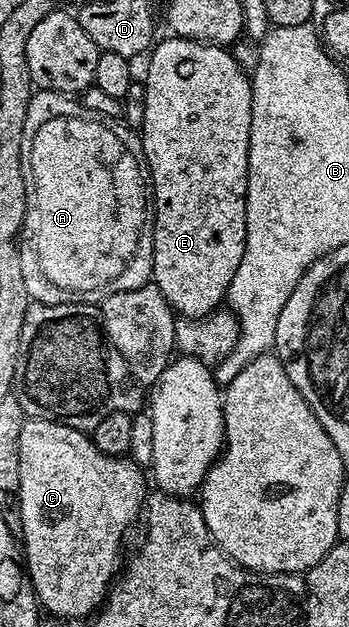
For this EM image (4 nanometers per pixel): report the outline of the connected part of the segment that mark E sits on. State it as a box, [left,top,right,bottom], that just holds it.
[139,35,253,320]

